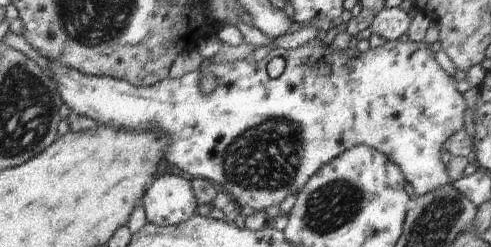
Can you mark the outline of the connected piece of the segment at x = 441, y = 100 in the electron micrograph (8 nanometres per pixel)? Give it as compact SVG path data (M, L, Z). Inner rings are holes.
M314 39L296 49L276 48L263 60L252 63L246 60L211 63L205 69L188 72L181 78L166 78L151 86L132 86L130 82L111 77L86 76L54 60L49 60L44 72L56 82L61 100L72 113L85 115L112 128L138 132L160 130L168 134L170 142L164 159L195 179L211 181L229 193L244 211L264 211L288 196L300 193L318 170L360 145L368 146L394 162L419 196L451 183L441 160L441 149L454 132L465 128L467 104L457 90L458 75L452 70L443 70L436 62L431 46L423 41L385 41L352 57L347 50L332 50L324 64L324 72L322 66L308 68L308 52L316 52L316 46L322 44ZM279 56L286 61L286 69L279 78L270 78L267 64ZM205 72L212 72L218 78L218 86L210 94L200 90Z

